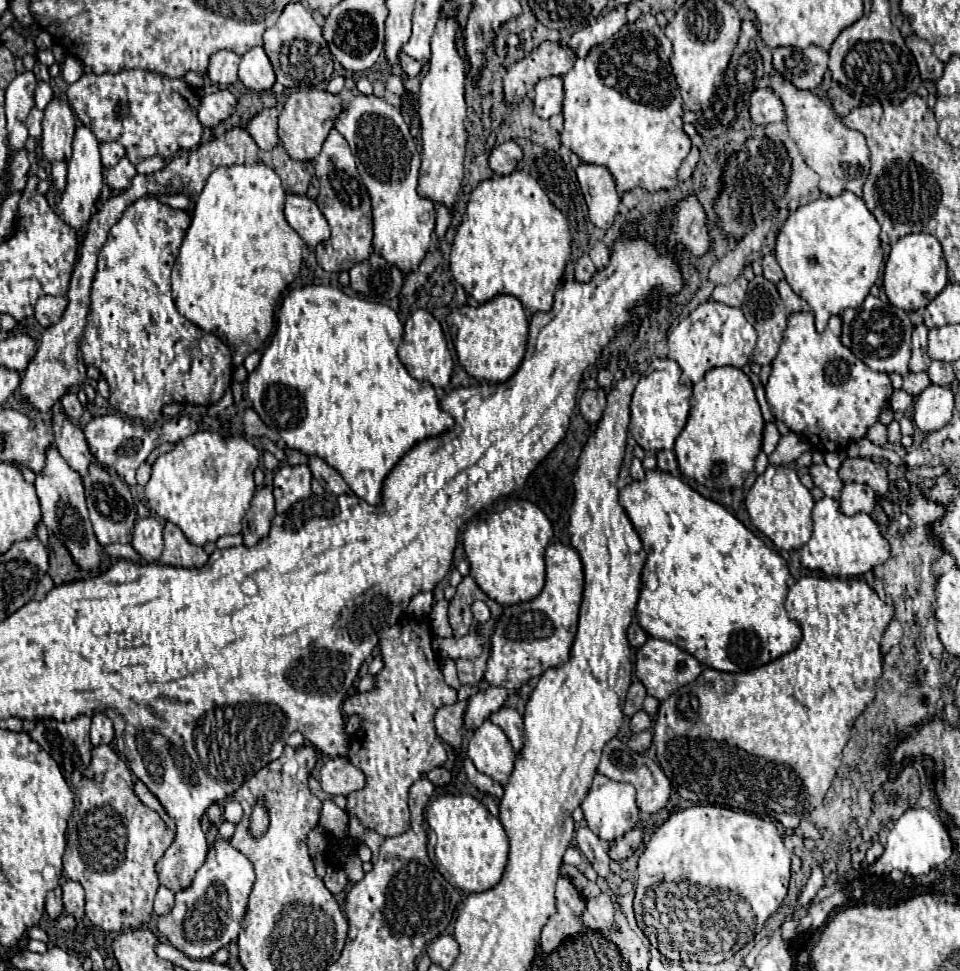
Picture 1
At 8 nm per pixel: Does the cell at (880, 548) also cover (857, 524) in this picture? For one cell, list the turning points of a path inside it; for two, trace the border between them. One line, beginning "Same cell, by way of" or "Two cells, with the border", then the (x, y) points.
Same cell, by way of (873, 535)

